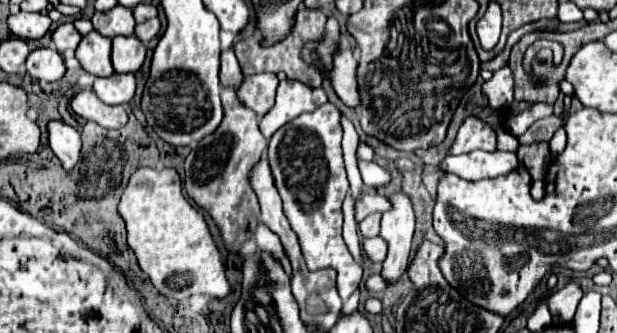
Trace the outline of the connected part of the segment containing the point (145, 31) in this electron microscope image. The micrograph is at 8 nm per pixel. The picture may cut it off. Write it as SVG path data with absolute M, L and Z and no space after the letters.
M155 17L155 19L149 19L149 21L145 21L145 23L139 23L137 27L135 27L135 37L137 39L141 39L145 45L159 33L159 29L161 29L161 23L159 23L159 19Z

